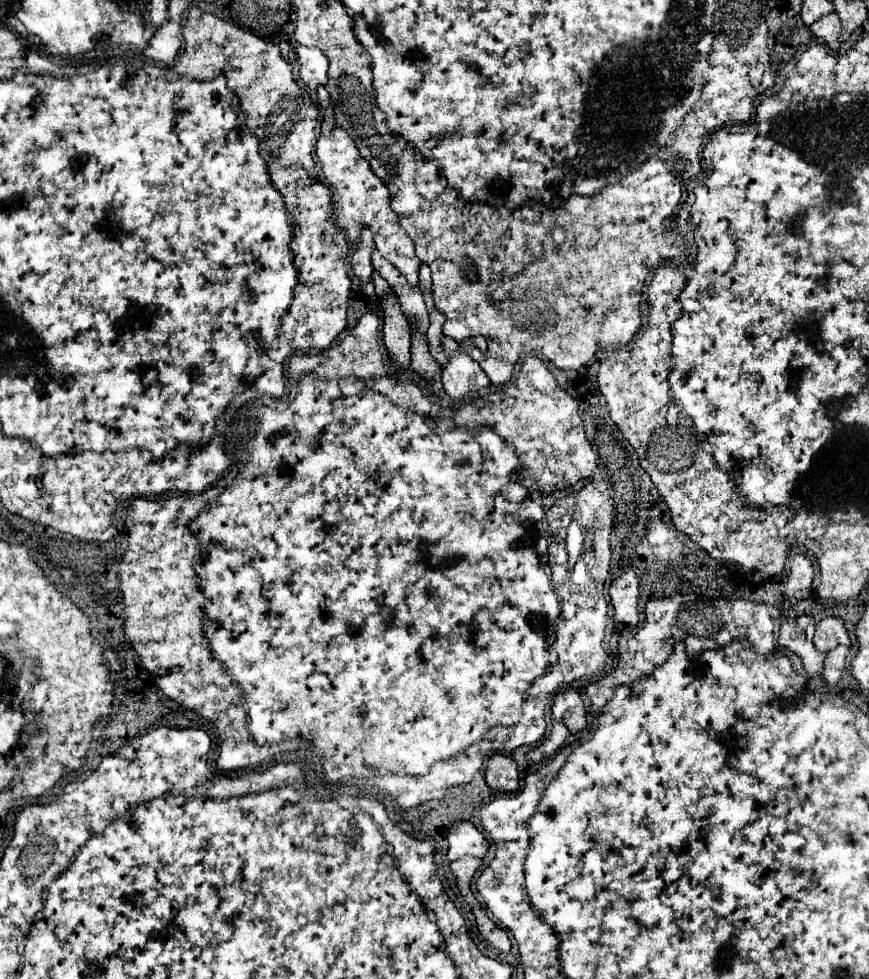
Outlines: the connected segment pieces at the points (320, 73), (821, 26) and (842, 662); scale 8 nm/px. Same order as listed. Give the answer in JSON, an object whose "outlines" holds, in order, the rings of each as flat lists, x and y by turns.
{"outlines":[[[298,46,298,60,300,60,300,78,308,88,318,88,326,84,328,76,328,58,318,48]],[[836,12,820,18,818,22,814,22,810,26,812,34,822,40,830,50,838,50,840,48,840,42,838,42,838,36,840,36,840,18,836,16]],[[836,646,832,652,828,652,826,662,824,662,824,678,828,684,838,684,842,678,842,670,846,666,846,656,848,656,848,648,846,646]]]}

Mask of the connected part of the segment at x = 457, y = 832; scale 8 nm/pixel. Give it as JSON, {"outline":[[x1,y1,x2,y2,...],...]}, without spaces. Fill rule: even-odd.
{"outline":[[470,820,456,822,448,832,448,842,450,842,450,850,448,850,450,860,458,860,464,856,484,858,490,848,490,842]]}

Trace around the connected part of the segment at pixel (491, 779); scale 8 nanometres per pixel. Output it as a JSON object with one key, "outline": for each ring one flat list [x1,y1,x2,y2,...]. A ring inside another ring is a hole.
{"outline":[[494,754,488,760,486,784,494,792,516,792,520,786,520,772,516,762,504,754]]}

